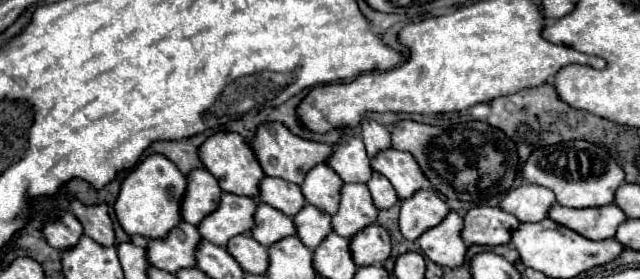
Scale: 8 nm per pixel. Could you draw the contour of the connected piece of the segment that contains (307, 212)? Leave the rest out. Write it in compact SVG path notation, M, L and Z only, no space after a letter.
M306 204L296 216L292 216L296 236L302 240L304 246L316 250L318 244L332 232L330 214Z

